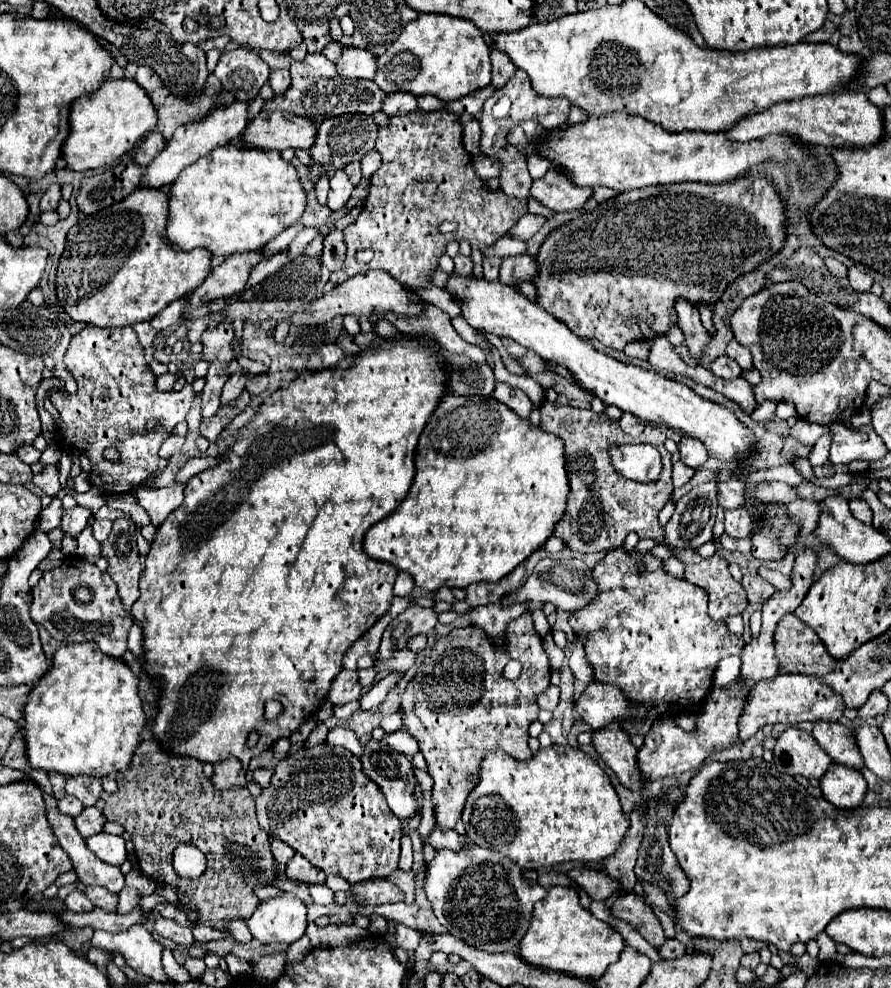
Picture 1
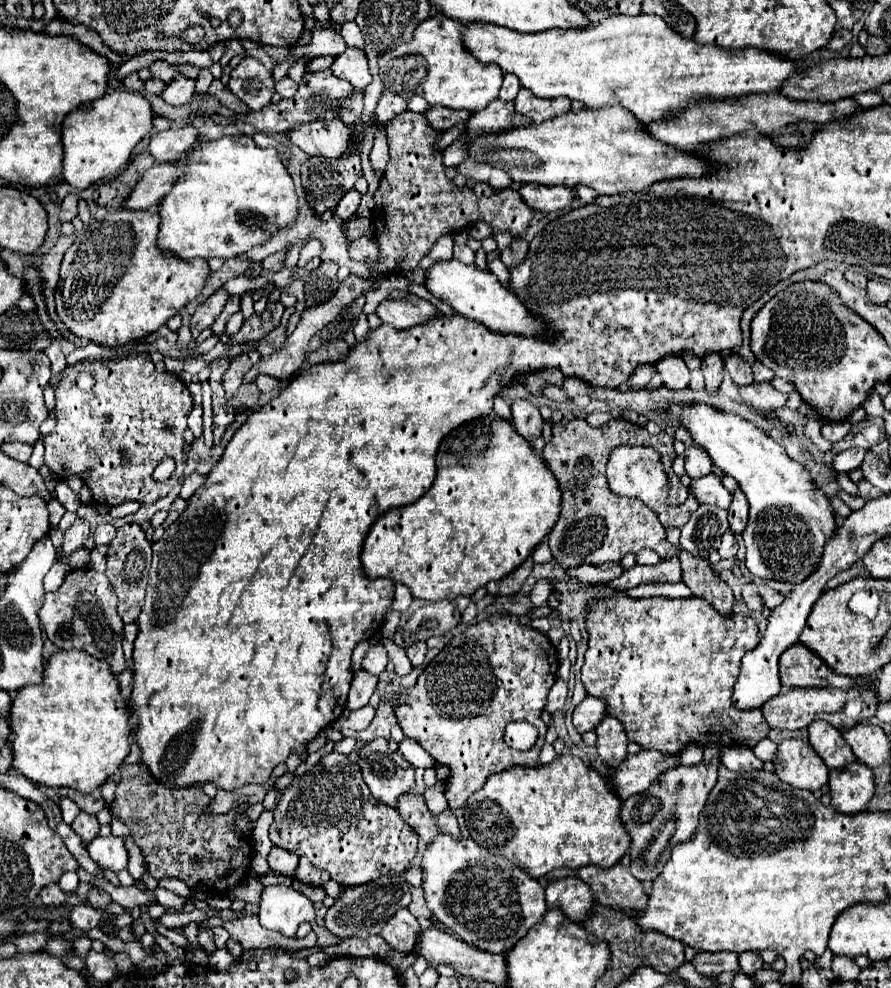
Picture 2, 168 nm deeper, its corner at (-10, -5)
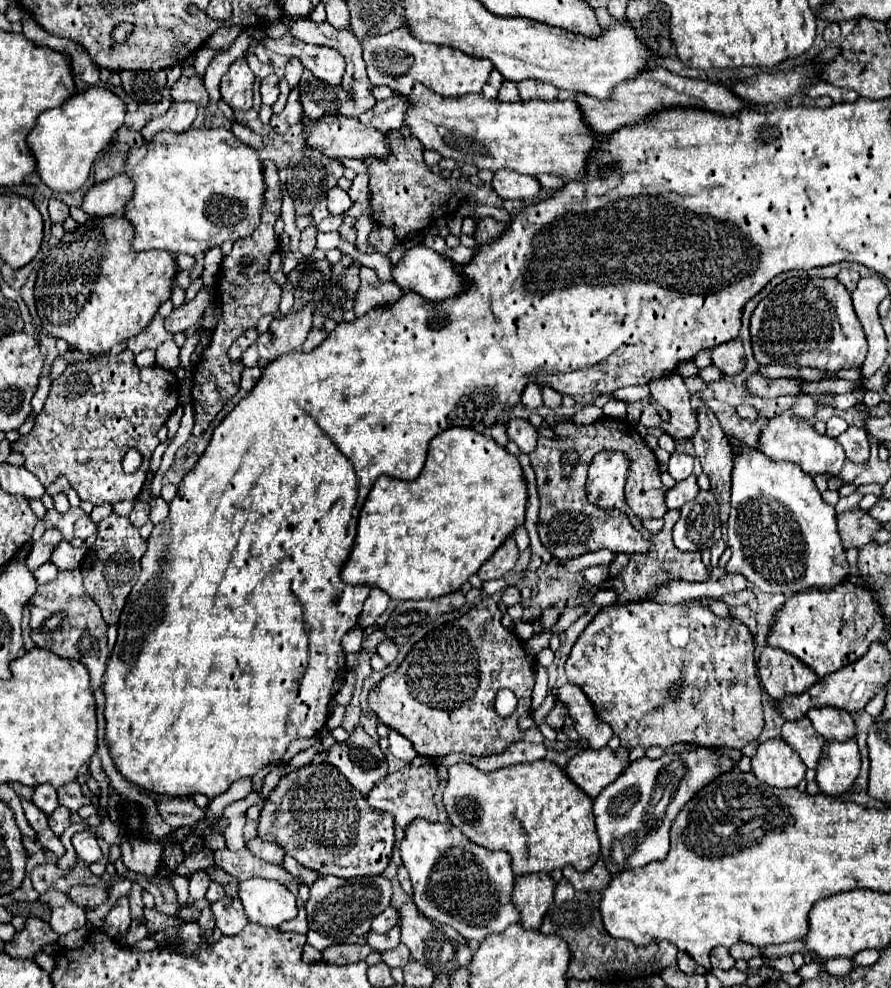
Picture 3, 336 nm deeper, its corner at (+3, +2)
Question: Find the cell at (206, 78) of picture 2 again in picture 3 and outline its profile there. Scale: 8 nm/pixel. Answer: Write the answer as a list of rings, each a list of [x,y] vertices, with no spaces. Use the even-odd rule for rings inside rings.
[[[174,103],[168,113],[152,119],[140,133],[148,141],[158,131],[172,131],[172,133],[184,133],[190,129],[194,117],[196,117],[198,105],[195,103]]]

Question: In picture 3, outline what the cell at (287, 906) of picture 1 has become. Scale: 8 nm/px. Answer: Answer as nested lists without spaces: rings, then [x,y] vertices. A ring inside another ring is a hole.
[[[260,877],[240,883],[238,897],[242,899],[246,917],[264,927],[280,927],[298,915],[296,897],[278,881],[266,881]]]

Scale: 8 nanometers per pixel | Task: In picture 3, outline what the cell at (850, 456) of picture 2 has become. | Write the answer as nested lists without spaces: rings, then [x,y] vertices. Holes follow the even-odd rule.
[[[782,413],[780,417],[770,419],[770,423],[762,429],[760,443],[756,449],[760,449],[768,457],[774,457],[776,461],[778,459],[794,461],[804,469],[804,473],[810,473],[810,475],[818,475],[818,473],[838,475],[846,459],[844,449],[836,443],[836,439],[828,435],[818,435],[806,421],[792,419],[788,413]]]

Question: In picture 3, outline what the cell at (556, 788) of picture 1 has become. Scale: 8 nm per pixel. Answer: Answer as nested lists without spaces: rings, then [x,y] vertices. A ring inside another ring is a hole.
[[[552,761],[514,763],[484,773],[468,763],[448,767],[444,807],[450,823],[476,845],[508,851],[514,875],[550,873],[564,865],[588,871],[600,857],[592,799]]]

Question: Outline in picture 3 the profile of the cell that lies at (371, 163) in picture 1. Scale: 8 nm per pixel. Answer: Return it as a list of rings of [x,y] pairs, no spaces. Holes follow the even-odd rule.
[[[392,95],[386,101],[378,101],[370,111],[362,113],[358,119],[360,119],[360,123],[386,133],[390,129],[400,129],[406,125],[404,117],[406,117],[408,109],[410,109],[410,103],[408,103],[406,95]]]

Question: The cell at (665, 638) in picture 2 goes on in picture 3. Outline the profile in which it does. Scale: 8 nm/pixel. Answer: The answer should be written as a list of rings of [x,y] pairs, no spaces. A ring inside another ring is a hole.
[[[632,601],[624,605],[608,605],[596,617],[588,623],[588,627],[580,633],[578,641],[572,647],[572,653],[566,661],[566,677],[570,683],[578,685],[592,705],[596,707],[600,719],[604,719],[616,735],[622,739],[622,747],[672,747],[678,743],[694,743],[700,747],[732,747],[732,749],[742,749],[750,741],[756,741],[762,727],[762,689],[758,683],[758,675],[755,668],[755,651],[756,643],[750,629],[734,617],[718,617],[714,615],[706,605],[700,601],[690,601],[690,603],[680,603],[680,605],[662,605],[656,601]]]

